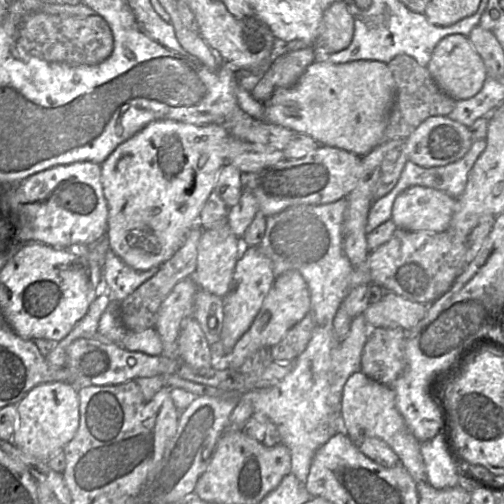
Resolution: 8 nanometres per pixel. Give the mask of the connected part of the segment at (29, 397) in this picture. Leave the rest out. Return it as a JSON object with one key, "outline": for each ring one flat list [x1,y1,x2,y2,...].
{"outline":[[61,381,33,387,17,403,18,421,12,442,24,453,47,462,75,436,80,422,78,387]]}

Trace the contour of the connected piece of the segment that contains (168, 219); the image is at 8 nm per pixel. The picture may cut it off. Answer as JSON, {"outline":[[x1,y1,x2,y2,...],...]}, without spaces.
{"outline":[[167,119,157,120,149,123,131,138,118,145,101,164,101,182,108,206,107,235,110,248,124,263,135,270,146,271,154,267,159,267,170,259,183,245,189,231,198,223,202,208,213,190,219,171,227,164,229,158,229,144,232,139,233,137,221,124,193,125]]}

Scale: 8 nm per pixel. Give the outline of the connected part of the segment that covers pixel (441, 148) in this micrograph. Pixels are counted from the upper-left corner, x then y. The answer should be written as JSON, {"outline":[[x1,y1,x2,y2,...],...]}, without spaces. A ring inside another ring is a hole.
{"outline":[[432,116,423,121,407,138,401,148,409,161,422,167,437,167,461,159,471,148,474,141,485,139,489,119,482,116,467,127,448,116]]}

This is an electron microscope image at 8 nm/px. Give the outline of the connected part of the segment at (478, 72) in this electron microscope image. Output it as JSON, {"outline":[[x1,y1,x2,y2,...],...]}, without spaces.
{"outline":[[461,34,443,38,434,48,427,68,439,88,457,102,477,94,488,77,483,60,468,37]]}

